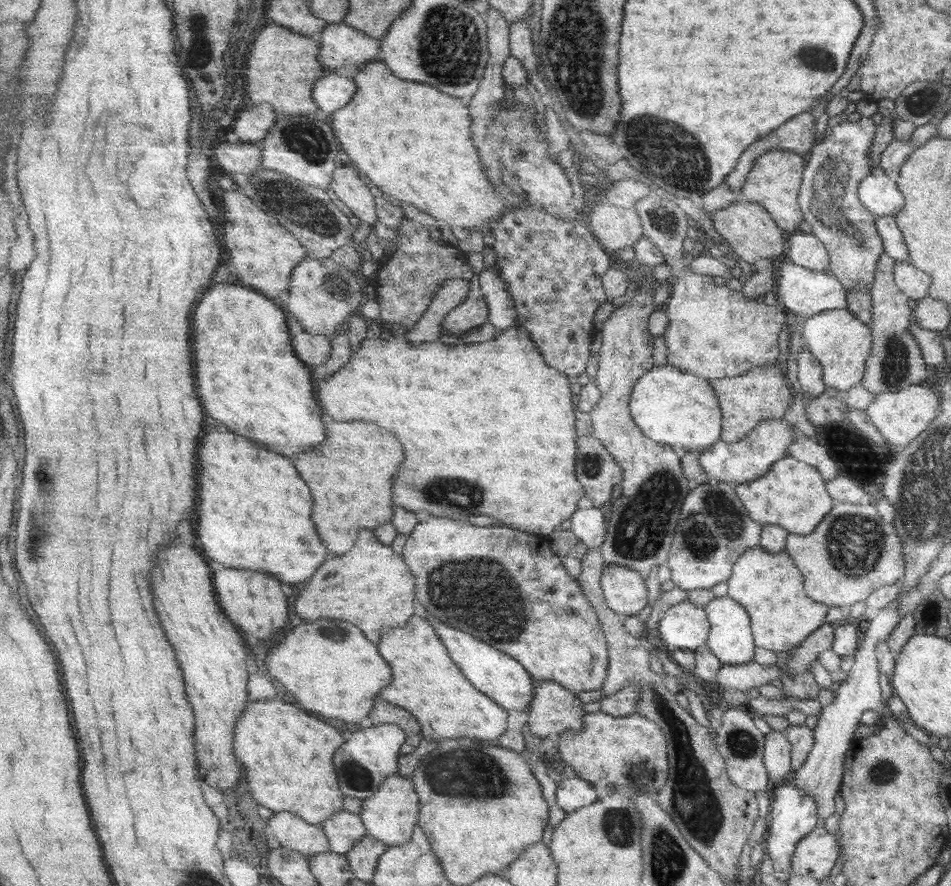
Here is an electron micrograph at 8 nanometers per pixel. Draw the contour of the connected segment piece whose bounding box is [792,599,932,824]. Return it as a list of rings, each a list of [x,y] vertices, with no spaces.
[[[894,600],[894,602],[892,602],[890,605],[886,606],[885,608],[882,608],[880,611],[874,613],[874,614],[870,614],[869,620],[870,620],[870,626],[868,626],[866,628],[866,630],[861,634],[862,639],[860,640],[860,645],[858,647],[858,650],[855,652],[854,654],[854,664],[852,666],[852,668],[850,669],[850,671],[848,672],[848,677],[846,678],[845,681],[841,681],[835,684],[834,687],[834,694],[835,697],[834,698],[834,702],[832,702],[832,704],[828,704],[828,706],[824,706],[822,708],[822,712],[819,715],[819,719],[817,722],[817,725],[815,726],[815,728],[813,729],[813,737],[814,737],[814,742],[813,742],[813,747],[812,750],[809,752],[808,758],[806,758],[806,760],[804,761],[804,764],[802,764],[801,768],[798,769],[796,771],[796,777],[793,779],[793,783],[795,784],[795,787],[797,789],[800,789],[801,792],[804,791],[807,795],[810,795],[817,804],[817,813],[818,813],[818,818],[819,818],[819,822],[820,824],[823,823],[823,821],[828,818],[828,816],[832,816],[834,814],[834,812],[836,812],[836,804],[834,803],[834,796],[836,796],[836,794],[838,794],[838,791],[840,790],[841,784],[842,784],[842,777],[843,777],[843,764],[844,764],[844,759],[845,756],[847,755],[847,752],[850,750],[852,741],[854,739],[855,736],[855,730],[856,727],[858,726],[858,723],[860,721],[860,717],[864,714],[864,712],[866,713],[866,711],[869,710],[873,710],[875,712],[877,712],[877,714],[879,715],[879,720],[882,717],[888,717],[891,719],[894,719],[895,721],[898,721],[900,724],[902,724],[902,726],[904,727],[904,729],[906,730],[906,732],[908,732],[908,734],[910,734],[914,739],[916,739],[916,741],[919,741],[920,743],[924,743],[925,745],[927,745],[928,747],[932,744],[932,741],[929,737],[929,735],[922,730],[919,726],[916,726],[916,724],[914,724],[913,722],[901,722],[899,721],[891,712],[890,708],[886,708],[886,706],[883,704],[882,702],[882,696],[881,696],[881,689],[880,689],[880,685],[878,684],[878,678],[879,678],[879,664],[877,661],[877,656],[876,656],[876,647],[878,646],[878,643],[882,643],[887,641],[888,637],[890,637],[890,633],[892,633],[892,630],[898,625],[898,623],[900,623],[900,619],[902,619],[902,615],[898,612],[898,604],[896,604],[896,600]]]

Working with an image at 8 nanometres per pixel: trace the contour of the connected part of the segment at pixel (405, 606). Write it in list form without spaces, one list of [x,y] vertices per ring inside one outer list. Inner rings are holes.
[[[362,530],[362,538],[356,542],[350,554],[328,560],[316,574],[316,578],[302,590],[300,598],[296,599],[300,616],[308,622],[318,622],[326,616],[354,622],[356,626],[366,630],[366,636],[374,644],[382,642],[382,632],[386,626],[408,626],[410,618],[416,614],[417,577],[409,564],[406,564],[404,556],[400,556],[392,546],[386,546],[380,540],[376,538],[374,530]]]

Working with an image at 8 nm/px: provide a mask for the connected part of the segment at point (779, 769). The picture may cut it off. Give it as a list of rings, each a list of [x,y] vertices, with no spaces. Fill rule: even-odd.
[[[772,731],[770,734],[765,734],[763,763],[773,784],[778,785],[785,782],[786,775],[793,770],[791,744],[785,733]]]

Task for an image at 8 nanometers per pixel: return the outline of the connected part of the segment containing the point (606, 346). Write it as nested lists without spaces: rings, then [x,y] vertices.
[[[628,247],[618,252],[617,256],[627,265],[627,270],[638,283],[635,297],[616,309],[612,316],[605,322],[602,329],[603,346],[601,358],[599,359],[599,370],[596,383],[603,392],[600,404],[590,413],[593,420],[594,434],[602,439],[606,448],[616,457],[616,460],[624,467],[625,481],[620,486],[617,497],[613,500],[613,509],[609,518],[609,533],[606,542],[602,546],[603,554],[608,564],[621,565],[636,570],[647,580],[660,565],[668,565],[671,558],[671,550],[677,528],[681,524],[681,514],[686,499],[690,494],[689,478],[685,475],[685,466],[681,456],[678,456],[677,448],[660,444],[652,440],[642,430],[642,427],[634,418],[630,401],[633,397],[635,386],[640,379],[648,374],[654,367],[654,337],[652,334],[650,319],[651,314],[661,307],[656,303],[656,286],[659,284],[654,280],[650,270],[638,265],[637,250]]]

